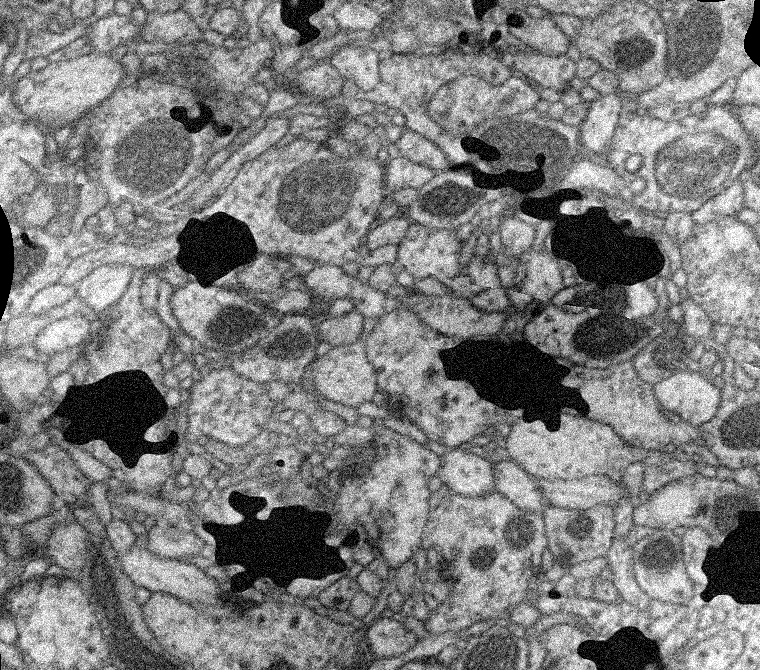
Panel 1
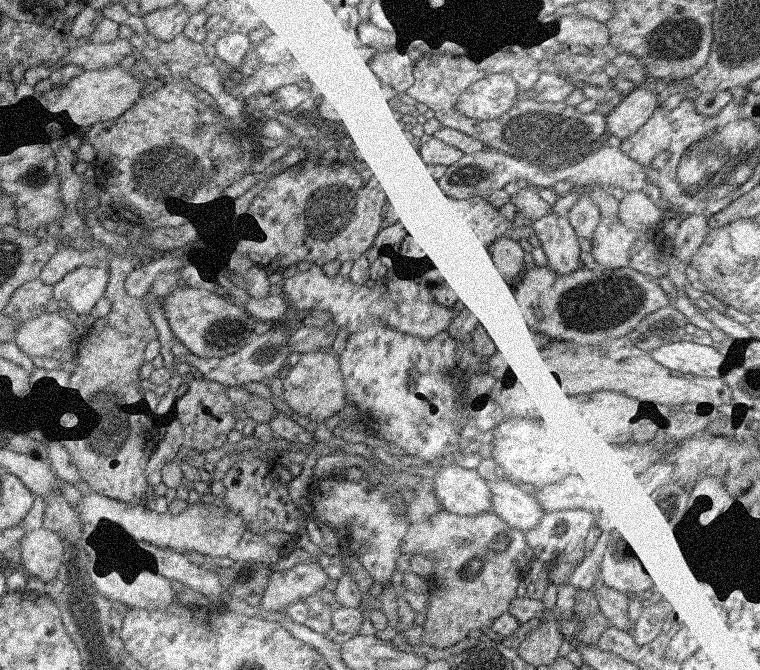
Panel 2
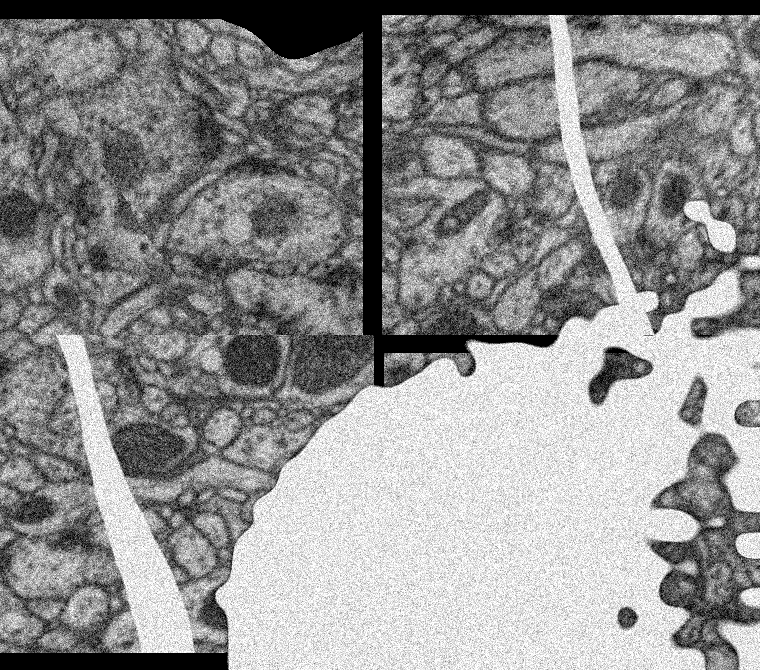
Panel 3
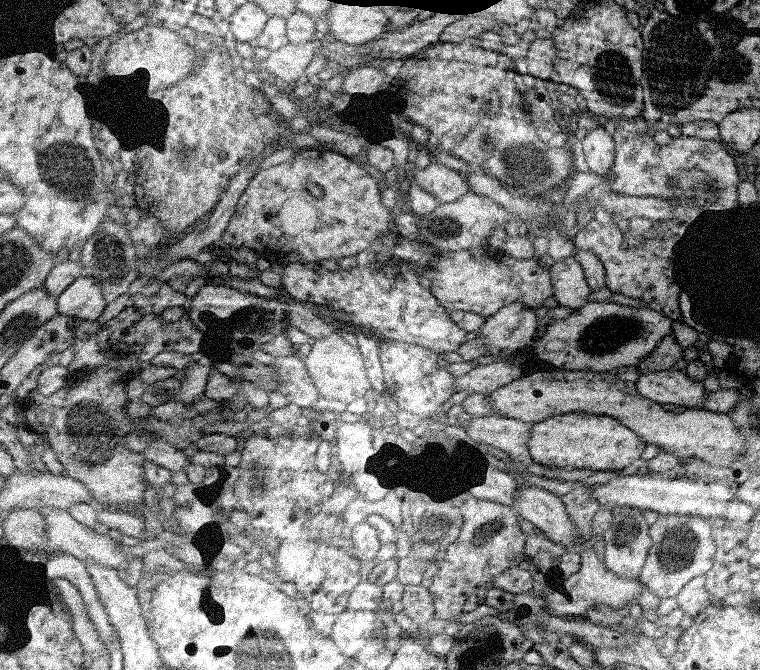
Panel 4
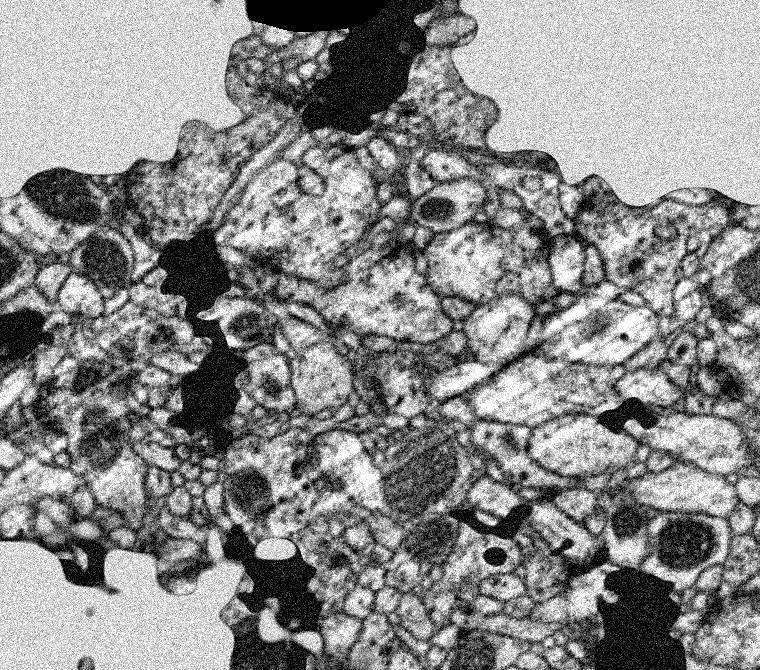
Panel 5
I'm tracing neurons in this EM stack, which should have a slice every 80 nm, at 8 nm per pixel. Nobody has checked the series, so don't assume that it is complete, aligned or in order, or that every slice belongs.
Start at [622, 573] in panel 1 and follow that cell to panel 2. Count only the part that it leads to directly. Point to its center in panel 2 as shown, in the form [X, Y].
[615, 606]

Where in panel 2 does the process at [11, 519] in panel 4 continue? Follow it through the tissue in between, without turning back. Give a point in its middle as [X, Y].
[42, 554]

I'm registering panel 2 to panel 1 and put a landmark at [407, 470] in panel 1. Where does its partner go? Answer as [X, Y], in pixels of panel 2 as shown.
[383, 486]

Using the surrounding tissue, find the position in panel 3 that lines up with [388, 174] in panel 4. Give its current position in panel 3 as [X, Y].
[333, 183]

